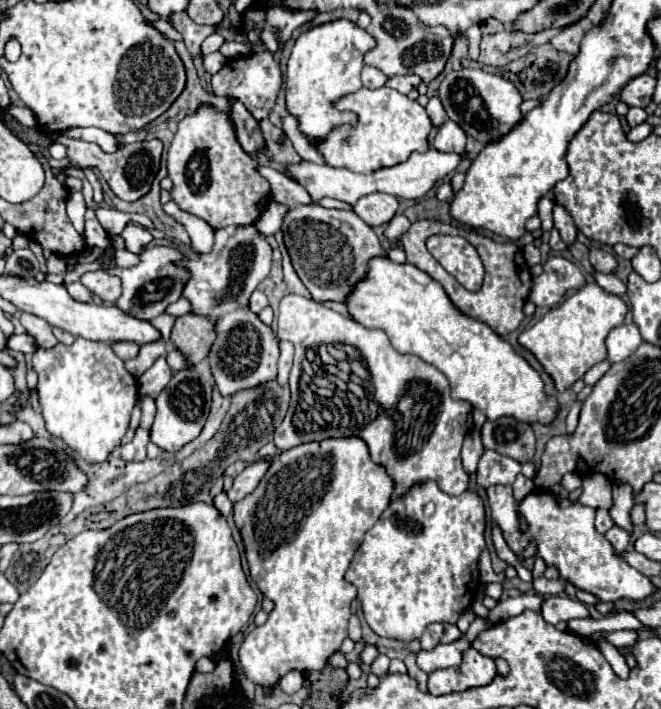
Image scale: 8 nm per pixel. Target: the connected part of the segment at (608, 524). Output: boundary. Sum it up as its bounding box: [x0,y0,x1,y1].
[595,509,615,533]

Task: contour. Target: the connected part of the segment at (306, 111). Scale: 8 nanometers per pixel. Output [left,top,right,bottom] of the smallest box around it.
[287,19,377,137]

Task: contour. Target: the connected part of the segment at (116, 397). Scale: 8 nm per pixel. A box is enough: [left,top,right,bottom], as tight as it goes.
[33,337,137,463]

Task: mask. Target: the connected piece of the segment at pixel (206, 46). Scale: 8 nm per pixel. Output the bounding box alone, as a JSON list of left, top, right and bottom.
[201,33,225,55]

